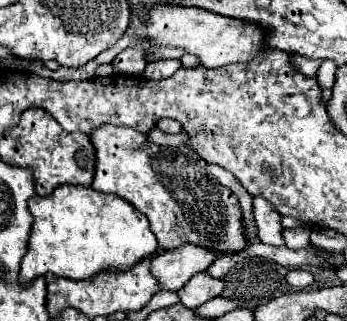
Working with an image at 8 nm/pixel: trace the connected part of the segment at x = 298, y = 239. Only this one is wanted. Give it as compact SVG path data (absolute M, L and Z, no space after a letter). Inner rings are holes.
M304 226L304 228L284 228L282 230L282 238L286 240L288 248L304 248L306 244L310 244L310 228Z

